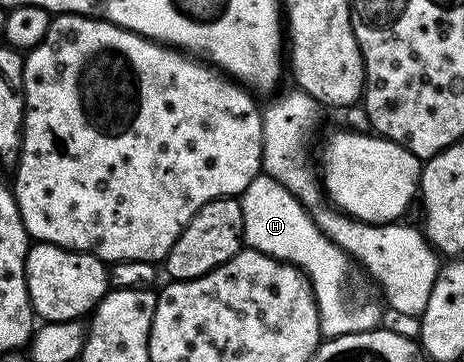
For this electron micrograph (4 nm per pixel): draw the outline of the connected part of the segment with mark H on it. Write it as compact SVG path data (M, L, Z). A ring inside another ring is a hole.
M260 174L242 192L245 247L268 254L283 264L292 264L306 276L314 292L323 337L367 332L383 323L382 308L374 300L361 300L350 293L350 265L347 252L324 236L313 215L279 181Z

